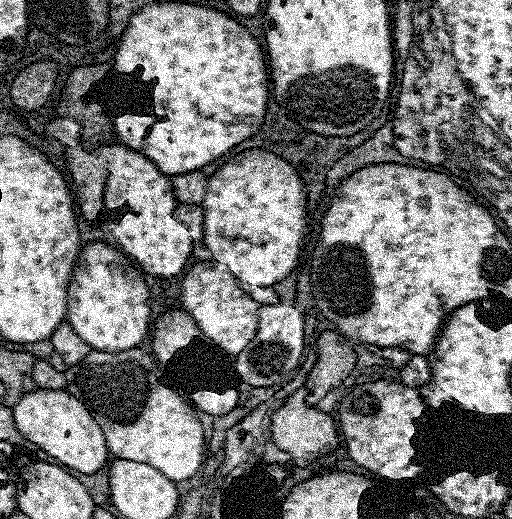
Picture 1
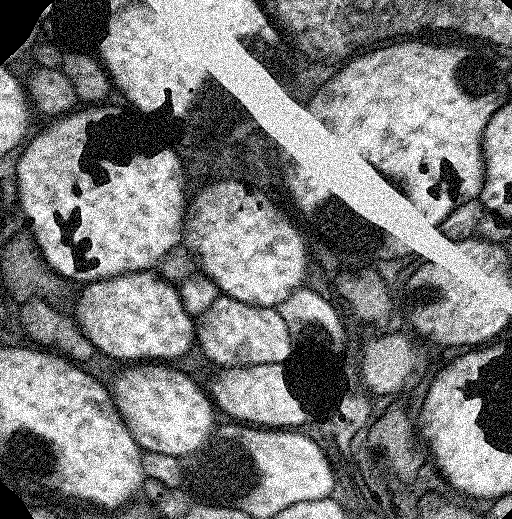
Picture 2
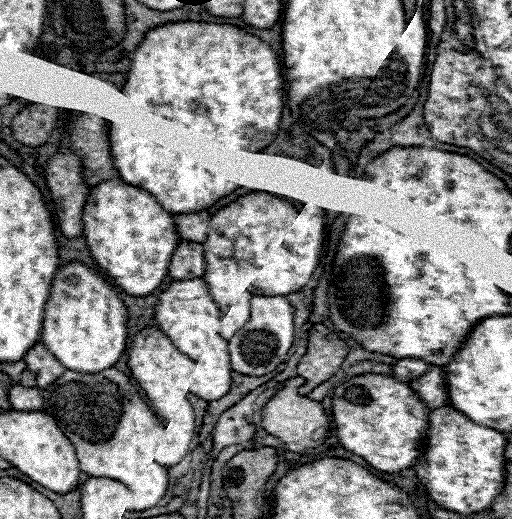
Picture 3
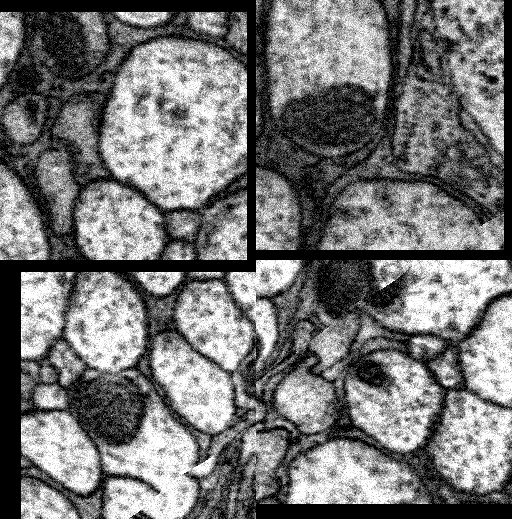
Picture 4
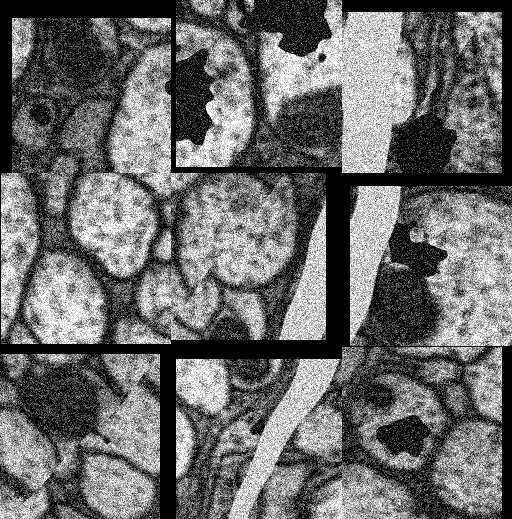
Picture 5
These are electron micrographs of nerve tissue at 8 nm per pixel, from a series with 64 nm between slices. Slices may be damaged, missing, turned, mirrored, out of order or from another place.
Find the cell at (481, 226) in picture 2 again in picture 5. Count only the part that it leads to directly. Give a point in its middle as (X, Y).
(456, 399)

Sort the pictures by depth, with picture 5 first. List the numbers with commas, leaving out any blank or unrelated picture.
5, 2, 4, 3, 1

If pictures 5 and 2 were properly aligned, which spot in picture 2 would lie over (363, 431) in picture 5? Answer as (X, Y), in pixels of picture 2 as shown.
(441, 330)

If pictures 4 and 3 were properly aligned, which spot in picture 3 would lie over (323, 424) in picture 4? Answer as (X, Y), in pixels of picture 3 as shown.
(315, 443)

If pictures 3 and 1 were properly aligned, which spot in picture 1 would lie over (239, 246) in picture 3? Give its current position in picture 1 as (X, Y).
(239, 209)

